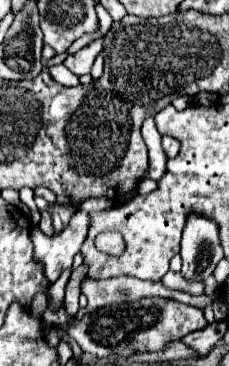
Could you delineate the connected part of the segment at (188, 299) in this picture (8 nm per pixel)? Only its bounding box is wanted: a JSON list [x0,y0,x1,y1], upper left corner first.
[77,278,212,318]

